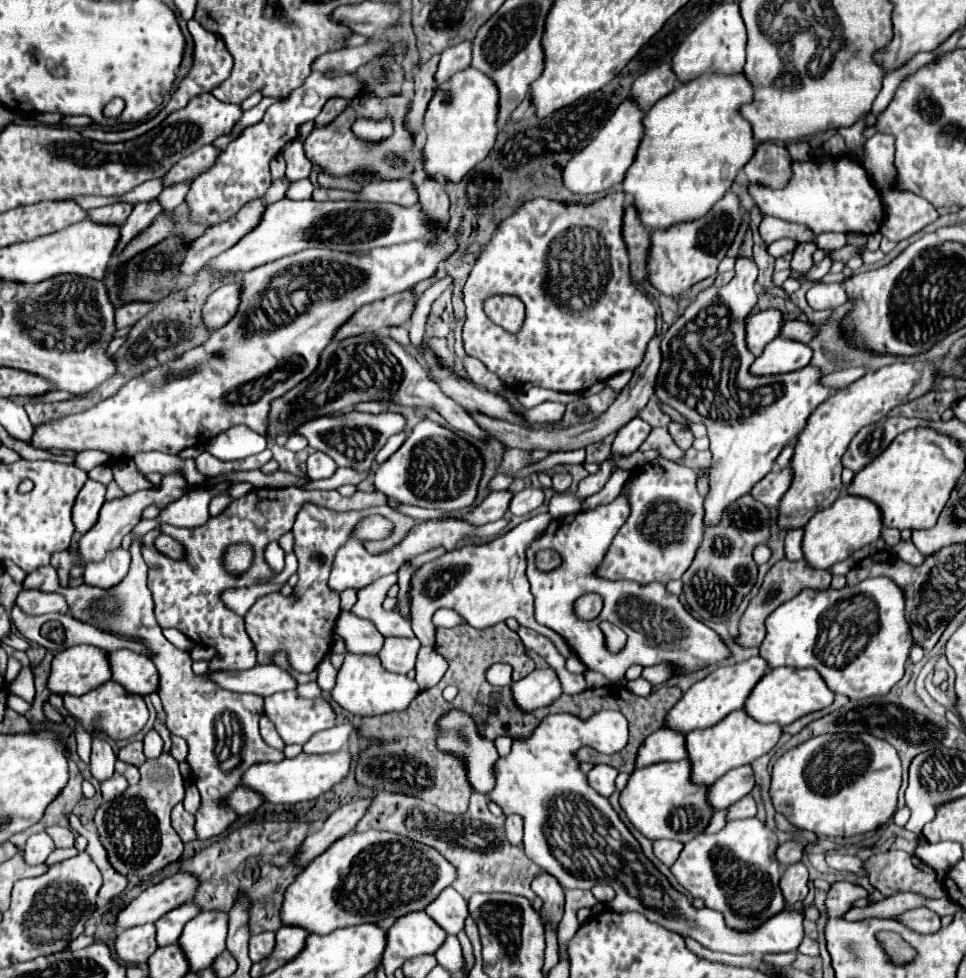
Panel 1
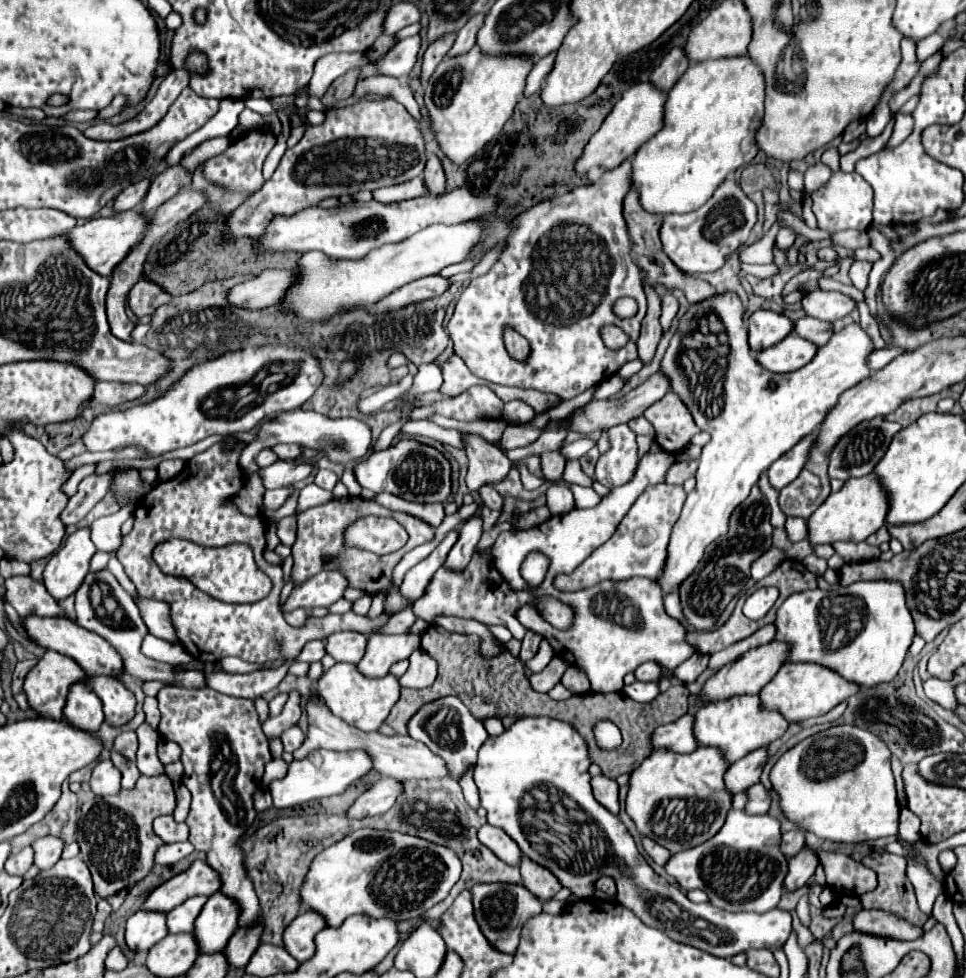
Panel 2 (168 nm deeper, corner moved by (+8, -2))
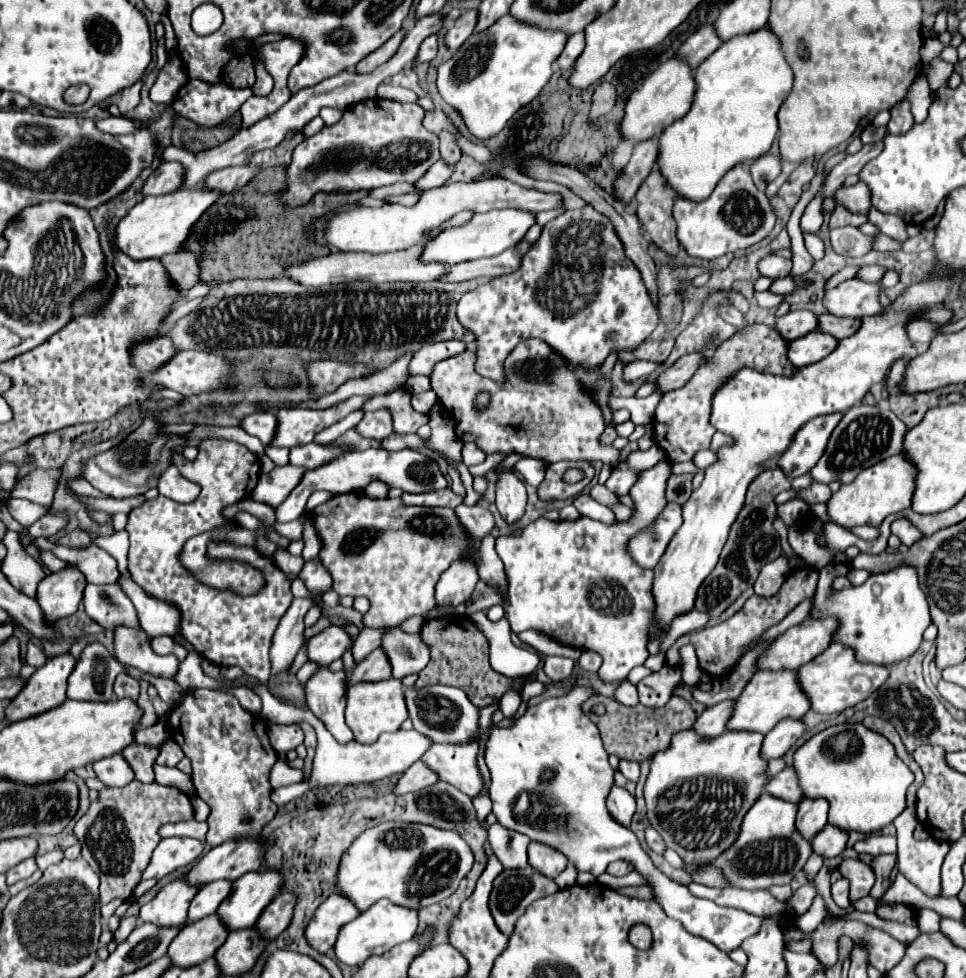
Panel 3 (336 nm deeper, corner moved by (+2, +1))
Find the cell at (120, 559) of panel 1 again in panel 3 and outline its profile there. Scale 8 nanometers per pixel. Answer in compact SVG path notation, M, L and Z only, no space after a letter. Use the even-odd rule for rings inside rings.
M86 584L84 606L88 616L108 630L114 630L118 624L138 628L136 610L118 584Z

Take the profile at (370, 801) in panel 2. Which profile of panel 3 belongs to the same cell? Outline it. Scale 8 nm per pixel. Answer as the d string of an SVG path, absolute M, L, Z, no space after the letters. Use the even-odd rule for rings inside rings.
M416 762L412 764L412 768L408 768L408 772L402 774L400 782L394 786L394 792L408 794L408 792L422 790L434 782L438 782L438 774L432 768L428 768L424 762Z

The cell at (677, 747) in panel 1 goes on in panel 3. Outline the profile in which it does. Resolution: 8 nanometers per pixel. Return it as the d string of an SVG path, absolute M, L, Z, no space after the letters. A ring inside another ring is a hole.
M724 700L708 710L704 710L694 728L696 732L700 732L700 736L708 736L708 738L714 738L714 736L720 736L722 732L726 732L726 724L728 724L728 718L732 716L734 712L734 700Z

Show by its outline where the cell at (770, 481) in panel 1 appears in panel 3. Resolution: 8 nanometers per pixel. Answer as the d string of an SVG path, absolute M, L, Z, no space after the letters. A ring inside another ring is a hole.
M840 412L832 416L816 416L816 420L808 420L808 424L804 424L804 428L796 432L792 444L788 446L788 452L784 452L784 456L780 456L778 460L778 466L788 478L810 472L812 464L816 464L816 460L820 460L820 456L824 454L824 444L828 442L828 436L832 434L832 428L836 428L840 418Z

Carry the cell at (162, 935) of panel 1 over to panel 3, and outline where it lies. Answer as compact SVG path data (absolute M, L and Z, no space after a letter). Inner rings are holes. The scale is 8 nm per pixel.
M216 880L216 882L206 884L198 892L196 900L192 900L192 908L188 910L190 922L196 922L204 916L214 914L218 910L218 906L222 904L222 900L228 898L230 890L232 890L232 880Z

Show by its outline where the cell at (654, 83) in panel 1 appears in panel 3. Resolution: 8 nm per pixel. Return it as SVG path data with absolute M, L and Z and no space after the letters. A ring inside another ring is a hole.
M704 26L696 34L692 34L678 50L678 56L684 60L690 60L692 68L702 64L714 50L718 50L722 40L718 38L714 26Z

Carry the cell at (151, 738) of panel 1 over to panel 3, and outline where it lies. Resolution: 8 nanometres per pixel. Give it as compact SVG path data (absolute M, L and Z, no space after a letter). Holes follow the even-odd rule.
M156 766L156 768L154 768L154 772L156 772L156 782L158 782L158 784L178 788L178 790L180 790L180 792L184 792L188 798L194 798L194 796L196 796L190 776L188 776L188 774L184 774L184 772L180 772L178 768Z

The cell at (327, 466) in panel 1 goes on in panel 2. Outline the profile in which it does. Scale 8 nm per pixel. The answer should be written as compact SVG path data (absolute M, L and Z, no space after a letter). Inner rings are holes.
M276 461L270 467L258 471L266 489L290 487L292 483L304 481L312 473L310 463L296 463L296 461Z

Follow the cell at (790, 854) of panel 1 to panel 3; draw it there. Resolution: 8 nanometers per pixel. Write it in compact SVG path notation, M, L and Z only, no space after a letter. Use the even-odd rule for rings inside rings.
M804 798L800 802L796 828L800 830L800 834L804 834L804 836L808 836L808 840L812 840L816 836L816 832L820 832L820 828L824 828L824 824L828 822L826 816L828 816L828 800Z

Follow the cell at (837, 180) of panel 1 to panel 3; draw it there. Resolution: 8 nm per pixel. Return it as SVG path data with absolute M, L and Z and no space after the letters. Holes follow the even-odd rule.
M856 184L852 188L846 188L842 186L838 192L836 192L836 200L838 204L844 204L848 210L852 212L858 212L858 214L868 214L870 210L870 192L866 188L866 184Z

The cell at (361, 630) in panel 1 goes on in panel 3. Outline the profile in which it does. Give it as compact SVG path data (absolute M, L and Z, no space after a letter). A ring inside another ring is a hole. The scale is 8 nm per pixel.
M328 626L306 642L308 662L316 662L318 666L328 666L336 658L342 658L344 650L348 650L350 646L352 638L342 628Z

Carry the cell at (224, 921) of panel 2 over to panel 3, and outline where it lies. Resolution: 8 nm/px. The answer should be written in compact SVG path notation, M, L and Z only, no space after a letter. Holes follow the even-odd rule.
M278 870L248 872L232 886L232 896L220 904L218 914L230 930L250 928L258 922L264 908L282 892L284 876Z

